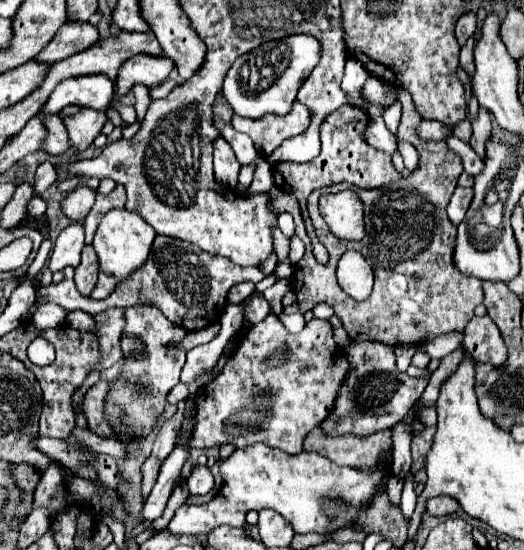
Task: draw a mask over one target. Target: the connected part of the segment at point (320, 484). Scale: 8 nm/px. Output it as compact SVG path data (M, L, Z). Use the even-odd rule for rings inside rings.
M253 444L243 450L235 450L229 458L221 462L223 486L215 500L209 504L183 504L173 520L169 522L169 532L173 534L209 534L219 524L243 526L247 510L273 508L283 514L297 534L331 534L341 528L351 528L359 512L365 510L377 492L381 492L383 478L389 476L389 468L381 466L377 472L363 472L335 466L329 458L315 452L301 452L295 456L283 454L281 450L269 448L265 444ZM335 520L335 530L329 530Z

